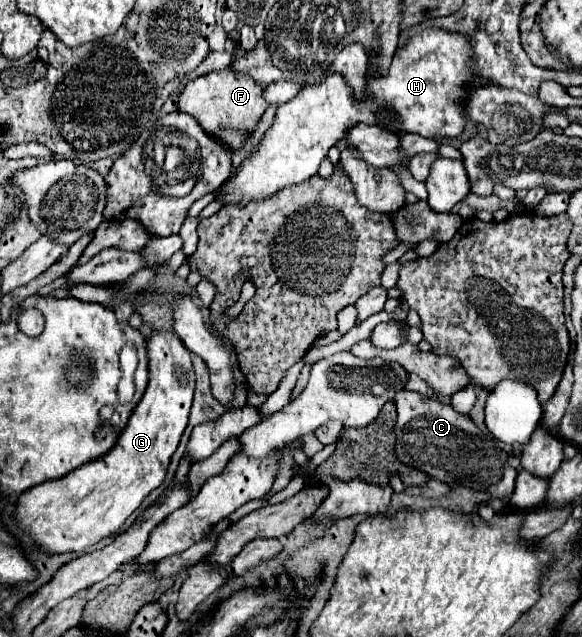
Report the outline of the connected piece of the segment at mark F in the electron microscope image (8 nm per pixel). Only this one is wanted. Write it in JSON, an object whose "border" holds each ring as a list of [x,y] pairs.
{"border":[[[227,67],[189,81],[183,93],[179,95],[177,111],[195,117],[195,121],[201,125],[201,129],[205,129],[209,137],[219,141],[227,151],[231,149],[231,153],[235,153],[245,145],[245,141],[257,129],[267,109],[267,101],[263,99],[263,89],[265,87],[259,85],[249,73],[233,71],[231,67]]]}

